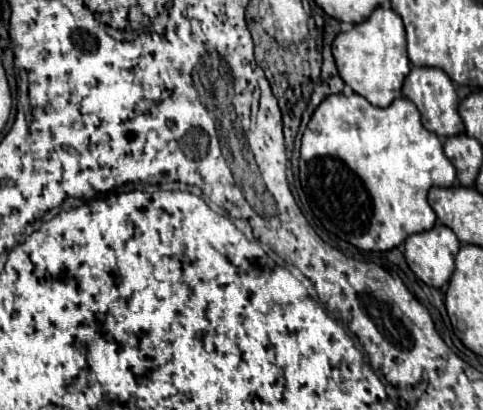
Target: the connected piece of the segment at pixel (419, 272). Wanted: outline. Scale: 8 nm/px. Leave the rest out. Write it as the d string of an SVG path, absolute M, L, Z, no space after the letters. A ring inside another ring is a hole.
M437 223L433 229L409 235L405 259L409 269L429 287L443 287L455 271L455 253L461 243L451 229Z

